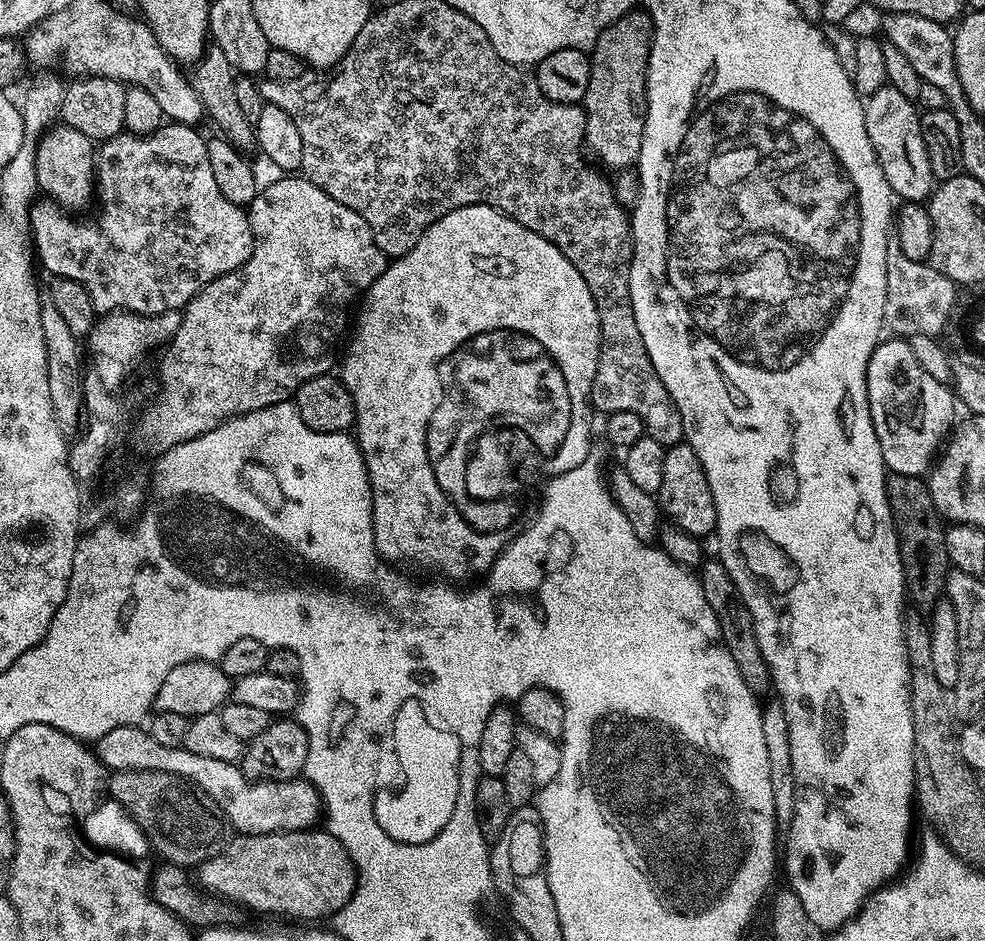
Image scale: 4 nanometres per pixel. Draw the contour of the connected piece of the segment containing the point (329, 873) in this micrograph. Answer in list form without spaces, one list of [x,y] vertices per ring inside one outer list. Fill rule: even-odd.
[[[305,830],[233,837],[229,844],[227,841],[215,855],[199,865],[200,880],[210,887],[207,889],[236,902],[242,900],[252,908],[281,912],[296,920],[327,921],[352,900],[358,885],[358,867],[331,832]]]

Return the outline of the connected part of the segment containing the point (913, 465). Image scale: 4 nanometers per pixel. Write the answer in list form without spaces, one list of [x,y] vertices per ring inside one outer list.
[[[888,338],[877,344],[868,363],[866,386],[870,418],[874,422],[874,434],[878,434],[878,446],[882,446],[885,469],[923,477],[938,449],[953,431],[952,419],[958,409],[953,389],[947,383],[935,381],[914,358],[907,341],[902,338]]]

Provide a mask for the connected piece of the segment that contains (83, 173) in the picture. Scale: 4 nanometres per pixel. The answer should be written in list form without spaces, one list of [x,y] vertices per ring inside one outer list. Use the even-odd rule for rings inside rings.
[[[68,125],[55,127],[49,131],[37,145],[36,169],[41,191],[48,194],[57,207],[63,211],[78,210],[92,198],[92,182],[96,168],[98,152],[95,141],[92,141],[81,131]],[[54,196],[54,197],[52,197]]]

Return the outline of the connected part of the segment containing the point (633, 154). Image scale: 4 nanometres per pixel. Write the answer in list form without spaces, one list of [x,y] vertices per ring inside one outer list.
[[[643,10],[622,14],[590,49],[590,82],[582,107],[588,117],[587,139],[614,168],[635,165],[640,155],[644,116],[648,113],[648,51],[652,48],[652,19]]]

